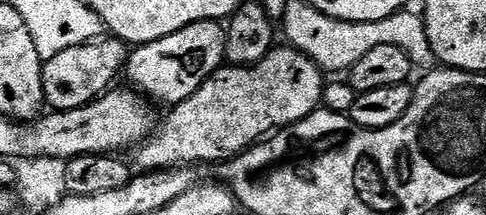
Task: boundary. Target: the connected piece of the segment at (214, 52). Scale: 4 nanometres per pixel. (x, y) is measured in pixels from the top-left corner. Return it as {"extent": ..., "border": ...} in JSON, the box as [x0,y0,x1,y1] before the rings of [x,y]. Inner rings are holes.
{"extent":[126,21,226,108],"border":[[[219,21],[215,22],[195,22],[170,36],[162,36],[162,40],[148,42],[144,46],[135,47],[129,53],[126,63],[126,75],[133,87],[139,93],[147,96],[153,103],[161,102],[164,108],[177,106],[182,100],[194,96],[198,88],[205,80],[212,75],[215,70],[219,70],[225,65],[226,59],[226,30]]]}

